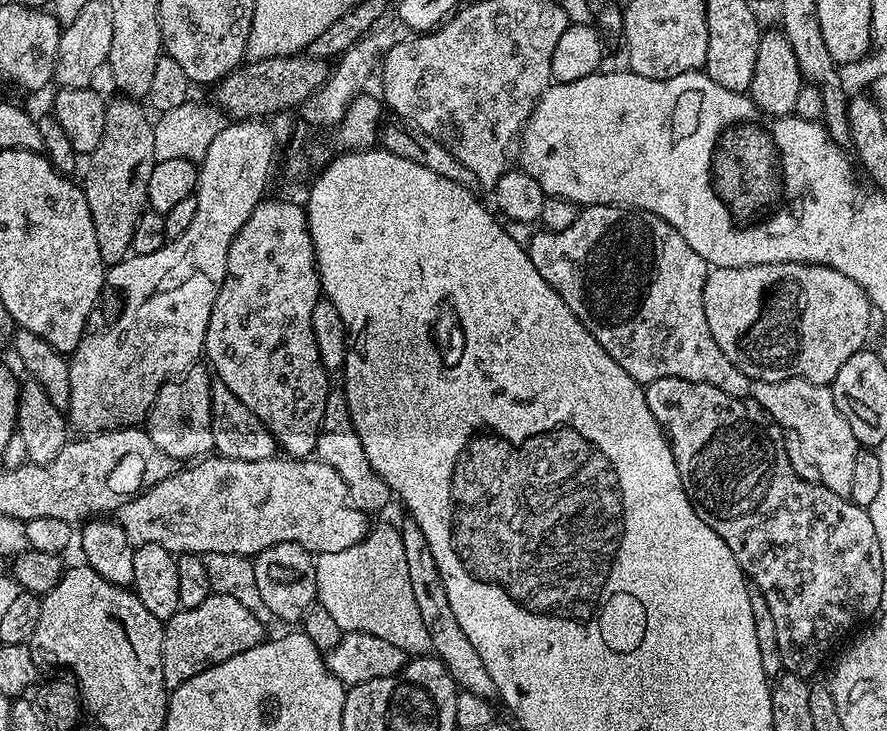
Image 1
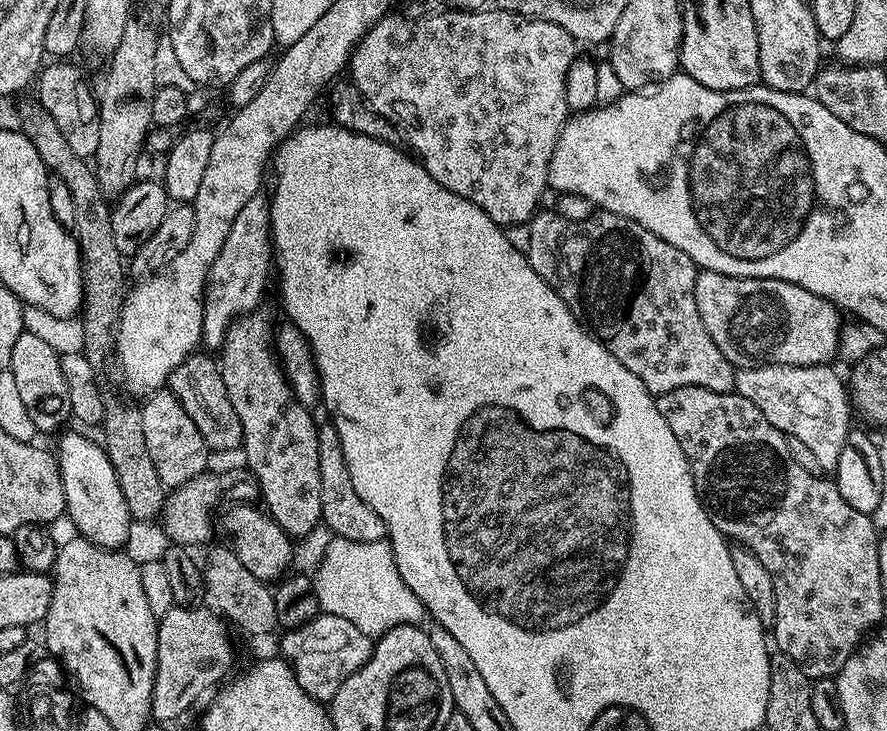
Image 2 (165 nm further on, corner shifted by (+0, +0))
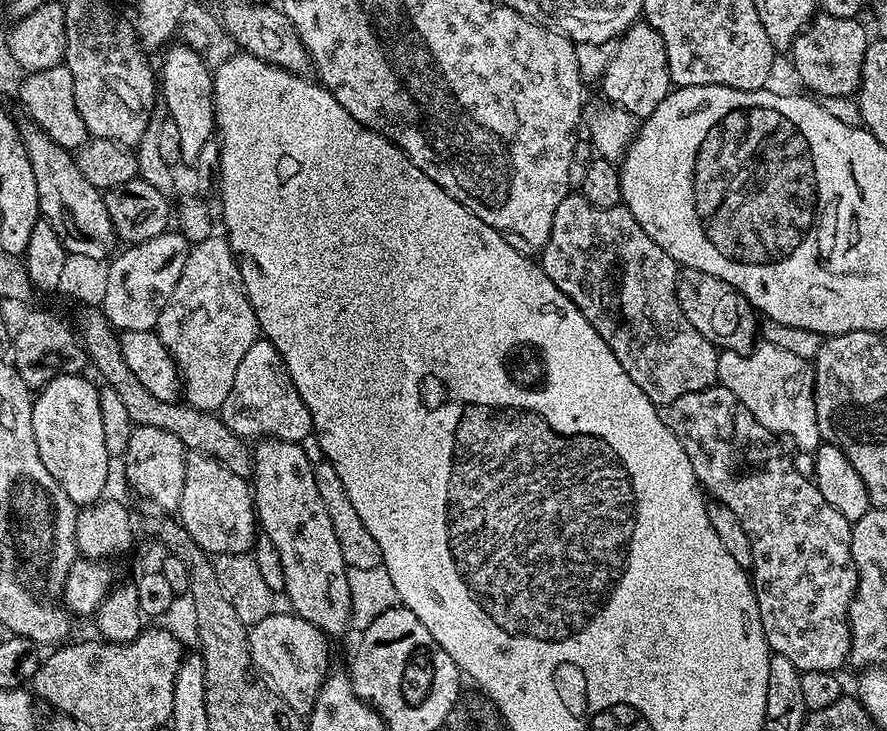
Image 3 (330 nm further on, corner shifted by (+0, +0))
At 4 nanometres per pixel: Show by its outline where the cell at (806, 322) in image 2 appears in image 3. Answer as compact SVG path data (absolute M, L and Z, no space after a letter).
M681 267L676 277L676 297L678 306L682 306L682 314L686 314L686 322L690 322L690 326L694 326L698 334L702 334L721 349L746 352L757 343L756 309L737 288L714 278L714 274Z

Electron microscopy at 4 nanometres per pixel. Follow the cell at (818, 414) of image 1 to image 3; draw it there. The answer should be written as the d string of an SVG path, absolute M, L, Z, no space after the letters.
M765 343L746 352L720 352L718 358L719 387L730 390L766 430L775 432L781 437L789 436L796 443L795 447L802 452L815 453L822 441L816 417L816 378L811 363L790 350L775 348Z

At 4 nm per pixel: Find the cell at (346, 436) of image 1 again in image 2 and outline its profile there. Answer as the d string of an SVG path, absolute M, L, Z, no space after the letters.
M331 422L318 428L318 474L322 478L322 524L332 531L333 537L341 536L350 542L378 542L388 535L386 526L354 490L350 482L350 470L346 466L346 454L342 454L342 442L338 442L338 430Z

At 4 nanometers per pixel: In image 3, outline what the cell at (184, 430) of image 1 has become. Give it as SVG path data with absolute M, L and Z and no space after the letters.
M142 425L133 427L130 434L130 446L124 451L122 463L124 463L124 476L132 488L137 488L150 503L156 508L161 508L161 513L172 514L180 507L182 488L186 486L186 466L188 465L189 453L186 451L182 440L168 430L159 429L155 426Z

